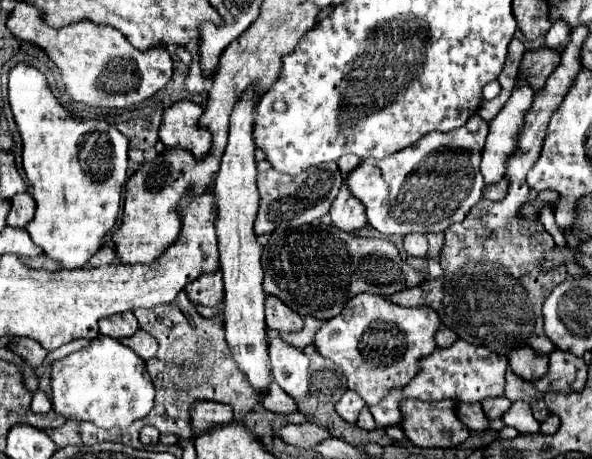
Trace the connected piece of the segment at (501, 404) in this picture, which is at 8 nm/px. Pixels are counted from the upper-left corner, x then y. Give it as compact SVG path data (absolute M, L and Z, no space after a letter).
M505 396L503 398L491 398L487 402L481 402L481 406L483 406L485 416L495 420L495 418L501 418L511 408L511 400L507 400Z

